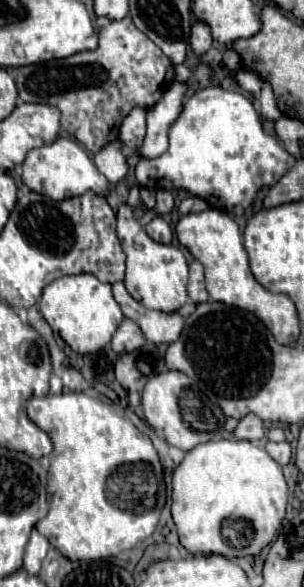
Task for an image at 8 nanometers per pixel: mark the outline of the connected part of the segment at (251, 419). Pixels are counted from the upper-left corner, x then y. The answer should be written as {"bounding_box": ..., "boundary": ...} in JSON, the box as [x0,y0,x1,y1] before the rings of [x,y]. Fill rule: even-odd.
{"bounding_box":[235,413,265,441],"boundary":[[[249,413],[243,417],[235,429],[235,439],[247,439],[247,441],[259,441],[265,435],[263,419],[259,419],[255,413]]]}

